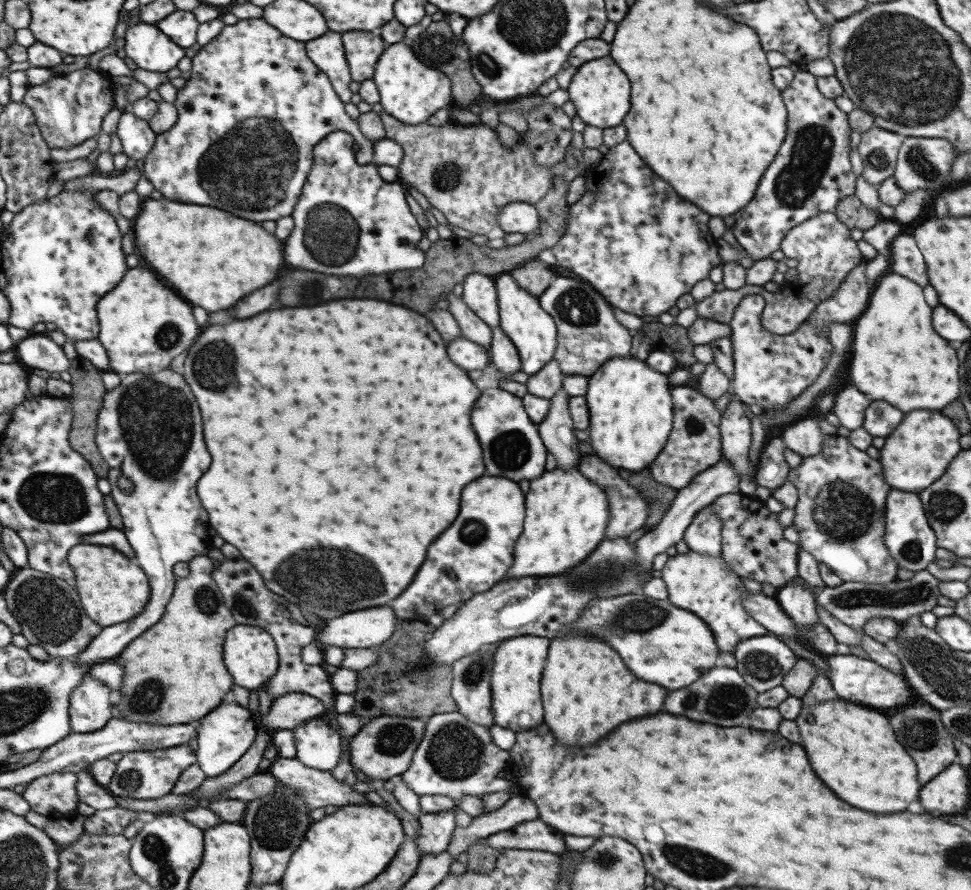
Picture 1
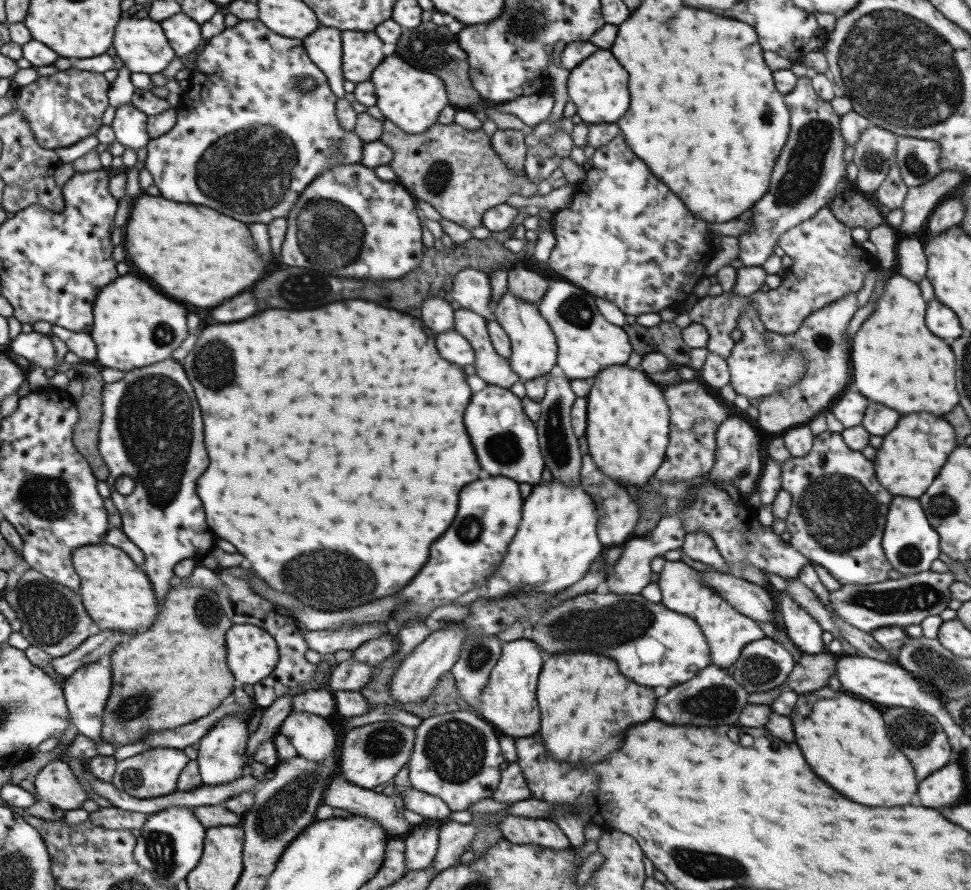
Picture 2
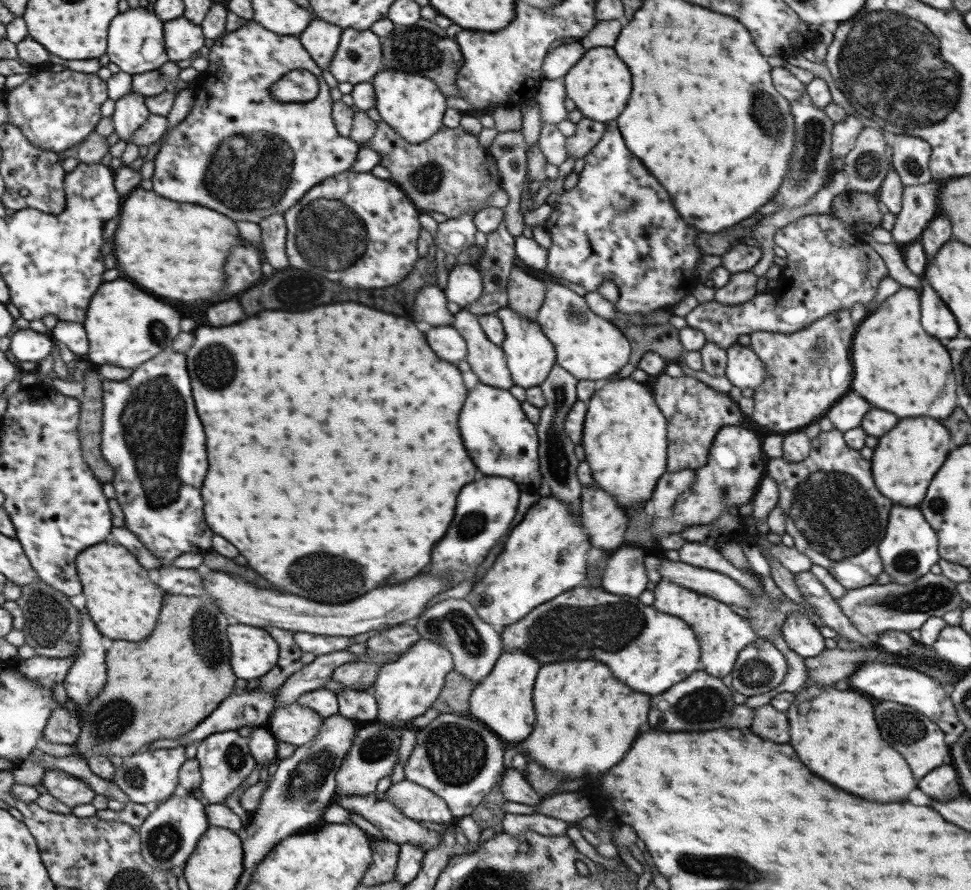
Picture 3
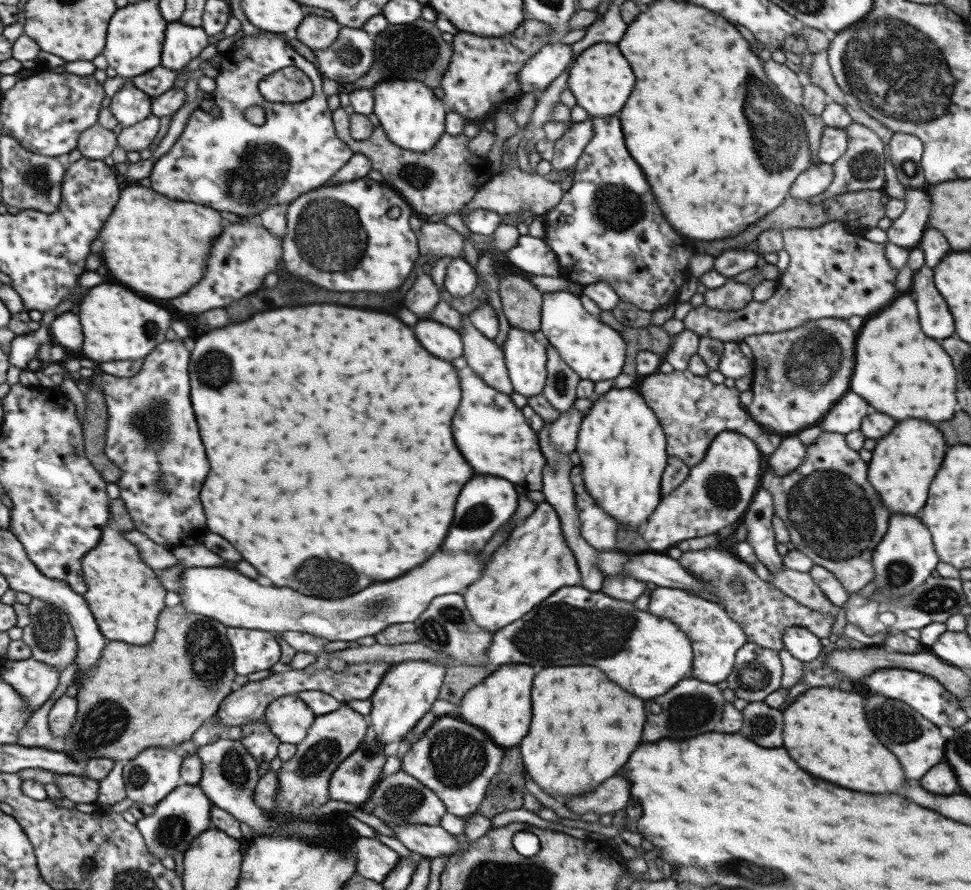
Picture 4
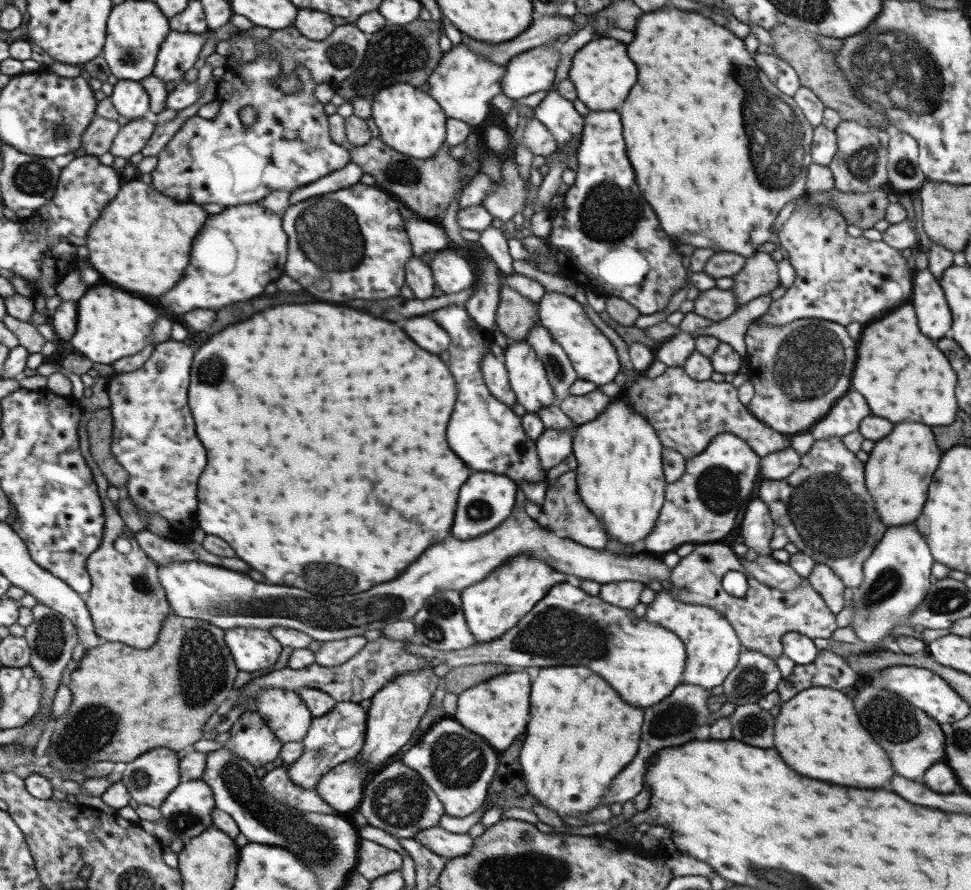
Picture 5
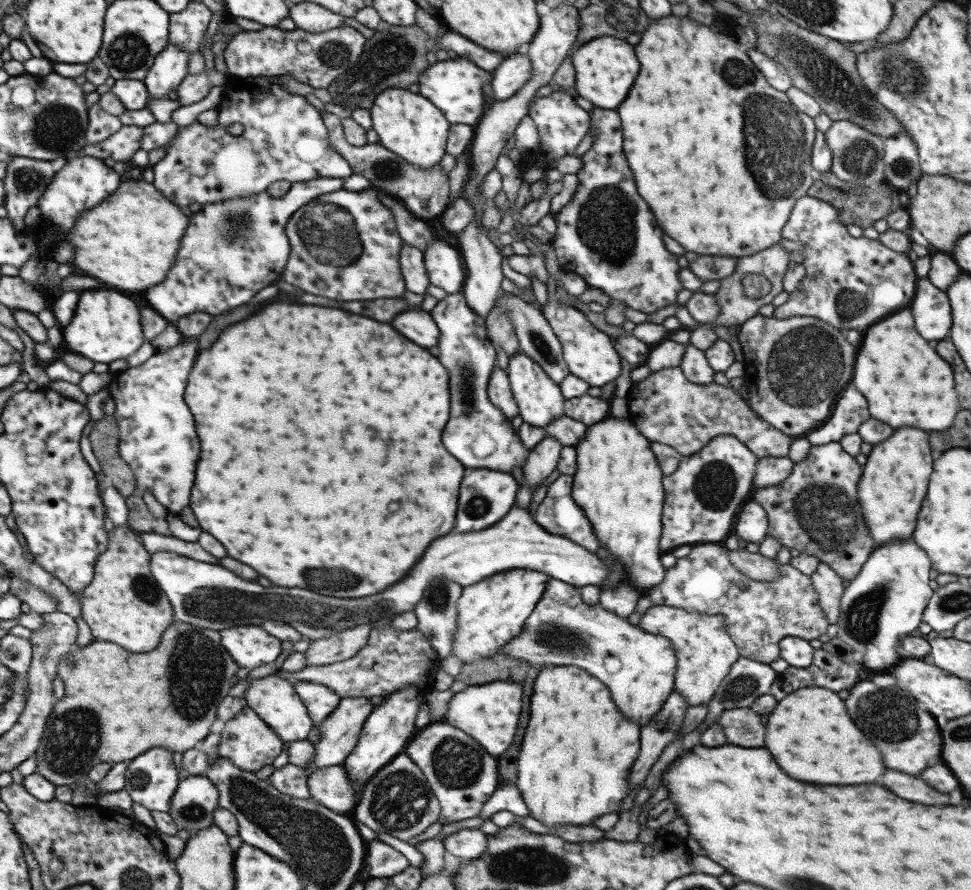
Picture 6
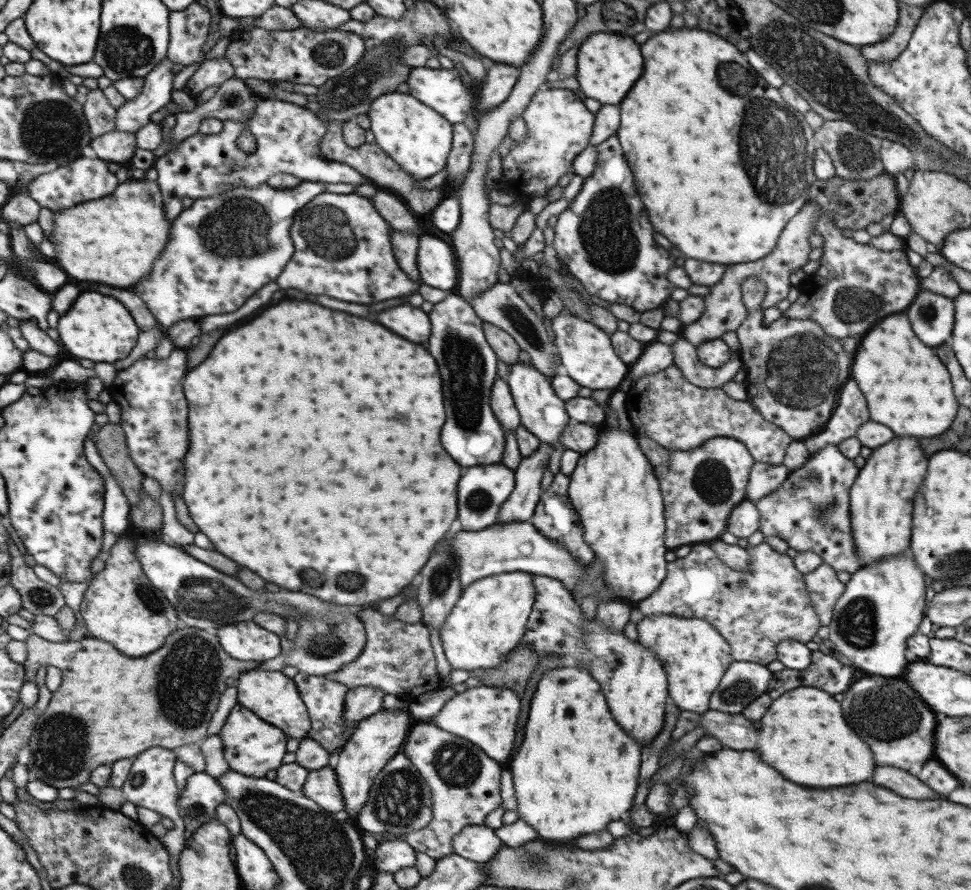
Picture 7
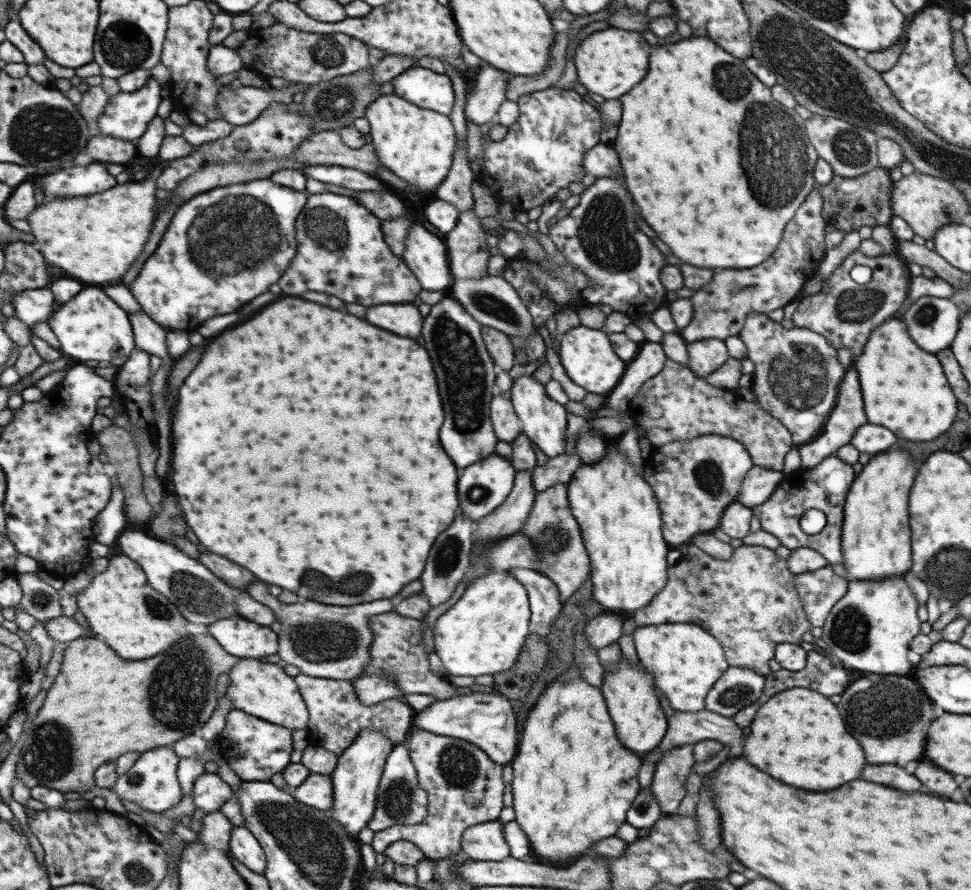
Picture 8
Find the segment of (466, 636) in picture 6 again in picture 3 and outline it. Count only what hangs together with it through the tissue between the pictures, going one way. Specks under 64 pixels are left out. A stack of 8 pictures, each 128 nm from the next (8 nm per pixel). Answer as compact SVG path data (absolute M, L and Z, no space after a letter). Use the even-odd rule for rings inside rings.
M551 494L545 496L545 498L541 498L537 504L533 504L533 506L527 510L527 514L523 516L523 520L513 527L511 534L508 534L501 552L497 555L491 564L491 567L488 570L485 570L483 578L472 586L471 591L464 598L464 600L473 608L475 615L482 622L485 622L485 624L491 625L496 629L501 629L502 627L511 625L513 622L524 618L531 610L533 610L533 608L537 607L537 604L543 604L543 602L551 600L551 598L583 584L583 578L585 578L585 550L589 550L589 546L591 546L591 544L590 541L587 540L585 530L583 530L583 522L579 522L579 516L581 516L581 514L577 514L577 518L571 518L571 516L573 516L573 514L571 514L571 508L565 506L565 504L559 504Z

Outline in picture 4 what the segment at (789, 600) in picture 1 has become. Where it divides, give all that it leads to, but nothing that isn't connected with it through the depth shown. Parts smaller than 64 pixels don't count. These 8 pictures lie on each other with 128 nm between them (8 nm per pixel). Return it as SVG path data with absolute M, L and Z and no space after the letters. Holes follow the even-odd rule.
M786 627L782 634L782 648L806 664L817 658L822 649L819 639L812 635L807 628Z

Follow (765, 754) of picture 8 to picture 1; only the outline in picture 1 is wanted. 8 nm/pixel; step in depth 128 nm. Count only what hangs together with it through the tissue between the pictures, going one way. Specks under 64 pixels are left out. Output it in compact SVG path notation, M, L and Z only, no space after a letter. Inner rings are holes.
M827 700L801 706L795 724L813 772L837 798L871 812L899 812L917 798L915 764L895 742L885 716L843 700Z

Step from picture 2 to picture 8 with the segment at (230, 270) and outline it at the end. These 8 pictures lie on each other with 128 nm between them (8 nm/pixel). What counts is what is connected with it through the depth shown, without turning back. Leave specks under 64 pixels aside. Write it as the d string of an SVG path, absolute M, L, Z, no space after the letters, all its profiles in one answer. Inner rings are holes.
M156 166L143 182L117 184L101 194L75 198L47 198L27 214L33 245L49 266L63 268L69 276L81 282L111 282L123 276L127 266L139 256L151 228L155 202L153 180L165 167Z

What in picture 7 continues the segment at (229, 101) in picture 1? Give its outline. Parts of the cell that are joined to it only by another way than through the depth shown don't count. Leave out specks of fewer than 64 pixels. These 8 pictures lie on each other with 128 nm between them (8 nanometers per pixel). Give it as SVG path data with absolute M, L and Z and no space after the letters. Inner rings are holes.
M255 95L256 106L254 112L247 120L241 123L237 120L225 120L222 122L223 130L213 136L203 136L193 134L176 143L175 148L165 152L156 158L152 168L157 171L155 182L161 190L161 200L163 200L163 212L167 220L173 220L181 212L179 200L186 196L195 199L213 197L215 194L223 193L233 187L253 188L261 183L265 183L267 178L277 173L293 175L301 181L323 182L324 184L353 184L361 185L367 182L359 172L353 170L346 164L326 160L319 152L319 139L325 135L327 126L322 119L317 118L318 111L315 107L299 107L283 100L265 99ZM241 131L247 131L255 139L255 149L251 153L241 151L236 143L236 138Z

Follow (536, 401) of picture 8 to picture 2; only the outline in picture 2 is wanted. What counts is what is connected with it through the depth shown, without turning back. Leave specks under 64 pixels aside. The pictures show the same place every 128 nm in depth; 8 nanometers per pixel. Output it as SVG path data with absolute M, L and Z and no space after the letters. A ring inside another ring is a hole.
M509 290L503 292L492 310L493 320L505 331L510 339L511 355L508 363L521 383L539 378L556 370L556 340L547 320L539 314L536 304L529 304L513 296Z

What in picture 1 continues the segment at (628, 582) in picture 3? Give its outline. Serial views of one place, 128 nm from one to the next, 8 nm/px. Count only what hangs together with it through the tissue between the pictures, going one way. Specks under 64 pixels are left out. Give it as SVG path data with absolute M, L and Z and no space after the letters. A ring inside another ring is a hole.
M721 458L719 461L715 462L713 466L696 474L686 487L677 490L674 499L667 511L661 517L659 523L643 533L643 536L639 537L639 539L634 542L635 562L637 562L637 566L639 566L643 572L651 568L651 562L655 554L665 552L669 546L674 546L674 544L677 544L677 542L682 539L684 529L687 528L687 525L691 522L693 515L697 510L708 506L711 501L714 501L721 495L739 493L739 478L737 474L735 474L735 470L731 468L731 465L733 464L731 464L729 460Z

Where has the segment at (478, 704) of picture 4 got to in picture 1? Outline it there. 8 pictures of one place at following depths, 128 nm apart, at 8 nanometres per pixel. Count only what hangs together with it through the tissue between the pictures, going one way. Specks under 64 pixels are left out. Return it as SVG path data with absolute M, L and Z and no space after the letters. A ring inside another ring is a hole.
M517 636L502 640L492 656L489 690L491 696L492 725L521 732L541 724L543 710L539 700L539 676L545 664L547 638Z

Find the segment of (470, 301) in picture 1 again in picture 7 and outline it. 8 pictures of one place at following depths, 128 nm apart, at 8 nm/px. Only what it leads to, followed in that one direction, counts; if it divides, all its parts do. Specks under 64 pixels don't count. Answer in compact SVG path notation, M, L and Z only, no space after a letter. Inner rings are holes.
M418 236L415 266L423 284L452 293L457 284L458 269L454 252L439 238Z

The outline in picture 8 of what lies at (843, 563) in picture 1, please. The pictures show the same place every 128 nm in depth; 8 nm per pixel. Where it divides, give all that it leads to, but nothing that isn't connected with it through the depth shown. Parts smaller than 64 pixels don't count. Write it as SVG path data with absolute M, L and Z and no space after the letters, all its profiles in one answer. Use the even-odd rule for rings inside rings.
M831 454L831 456L821 460L819 464L815 464L813 468L805 470L803 474L795 471L785 474L777 488L763 504L750 508L752 516L757 517L760 528L771 534L771 536L775 536L781 546L791 551L799 547L813 549L829 565L841 563L843 562L841 552L843 503L853 479L851 465L845 464L843 460L839 460L839 457ZM807 508L816 508L825 515L825 525L816 534L805 534L799 528L799 518Z

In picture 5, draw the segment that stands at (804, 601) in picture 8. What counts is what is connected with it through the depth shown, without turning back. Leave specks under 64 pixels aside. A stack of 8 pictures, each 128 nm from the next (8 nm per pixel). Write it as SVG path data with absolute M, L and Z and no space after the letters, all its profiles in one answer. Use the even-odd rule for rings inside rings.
M815 563L805 580L819 594L826 608L833 615L842 610L845 605L843 599L844 585L826 564Z

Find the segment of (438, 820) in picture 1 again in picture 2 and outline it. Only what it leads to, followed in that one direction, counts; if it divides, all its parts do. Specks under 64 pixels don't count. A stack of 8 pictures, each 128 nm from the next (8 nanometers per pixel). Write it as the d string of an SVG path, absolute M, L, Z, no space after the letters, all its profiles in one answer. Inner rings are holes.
M425 820L402 837L405 846L404 864L407 871L423 870L430 866L435 849L437 849L437 833L443 821Z

